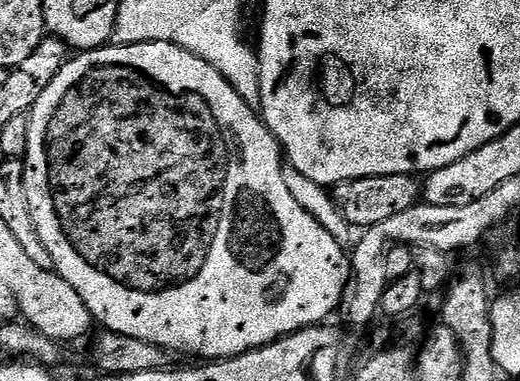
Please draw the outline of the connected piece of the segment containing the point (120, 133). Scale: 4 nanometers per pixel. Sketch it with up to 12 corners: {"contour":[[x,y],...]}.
{"contour":[[172,43],[68,58],[33,225],[106,330],[228,359],[351,260]]}

